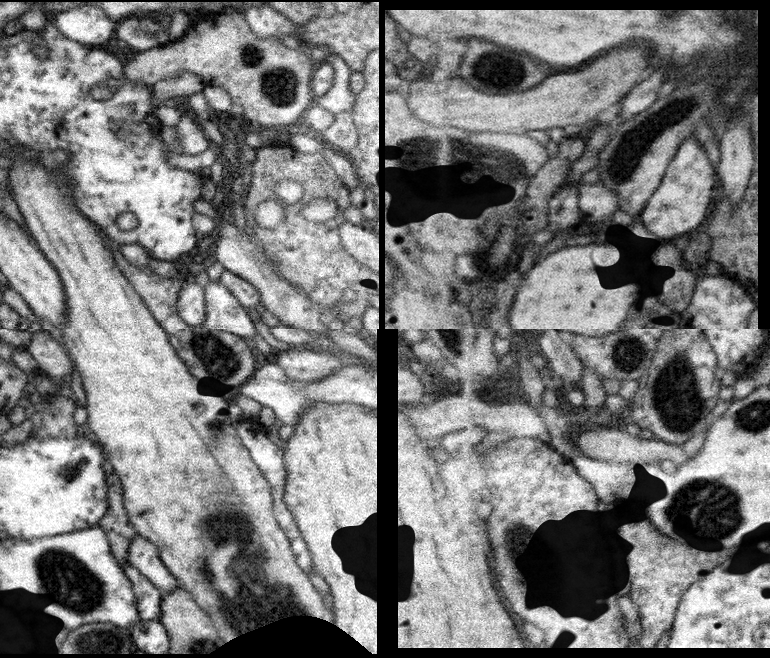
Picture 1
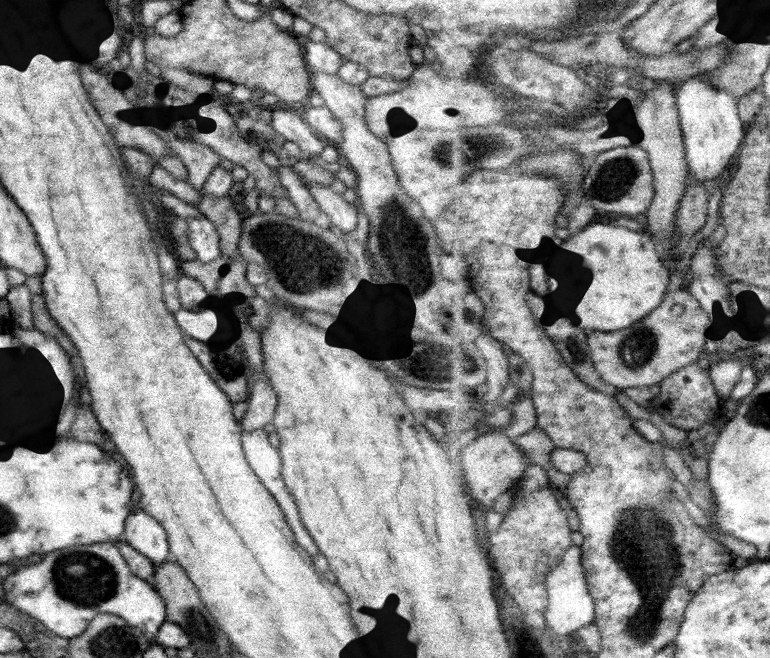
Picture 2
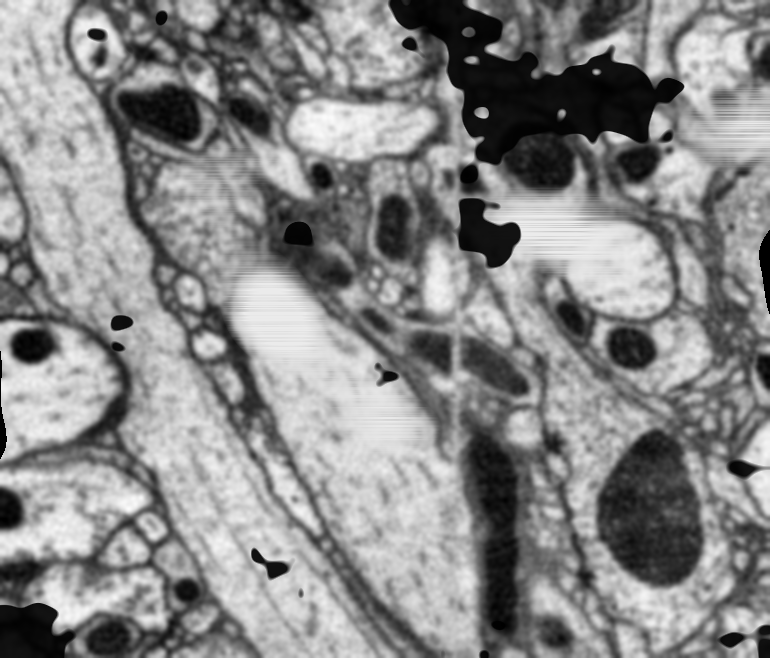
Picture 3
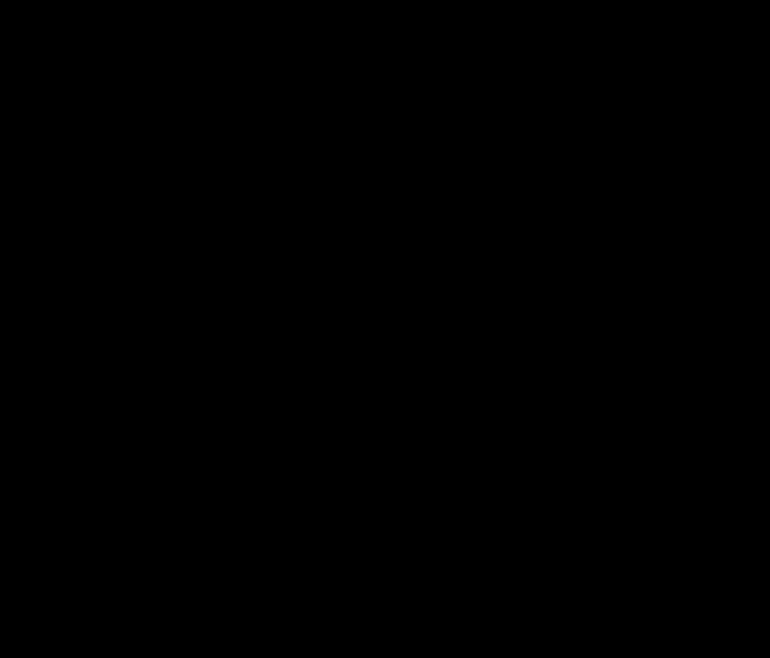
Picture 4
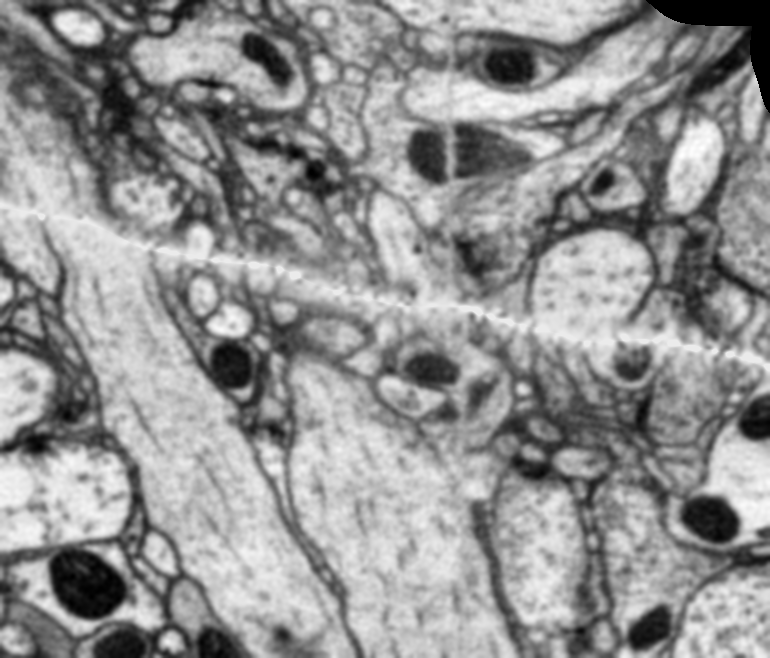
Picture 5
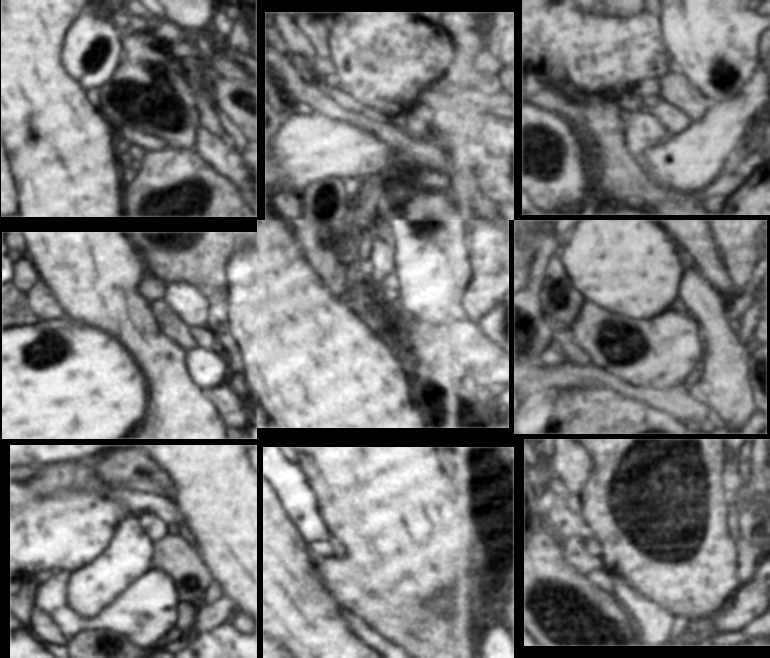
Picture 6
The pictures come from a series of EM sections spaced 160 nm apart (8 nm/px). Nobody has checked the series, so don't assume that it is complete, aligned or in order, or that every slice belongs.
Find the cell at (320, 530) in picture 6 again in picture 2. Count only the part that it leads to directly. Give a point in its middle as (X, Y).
(265, 461)

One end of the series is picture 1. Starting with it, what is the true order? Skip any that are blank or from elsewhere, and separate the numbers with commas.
1, 5, 2, 3, 6

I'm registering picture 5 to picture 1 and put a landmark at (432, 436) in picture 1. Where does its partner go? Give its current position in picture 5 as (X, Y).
(426, 448)

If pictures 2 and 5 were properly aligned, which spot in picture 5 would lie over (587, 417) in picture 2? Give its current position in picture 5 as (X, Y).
(593, 418)

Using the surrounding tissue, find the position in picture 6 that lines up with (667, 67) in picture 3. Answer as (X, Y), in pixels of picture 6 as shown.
(676, 62)

